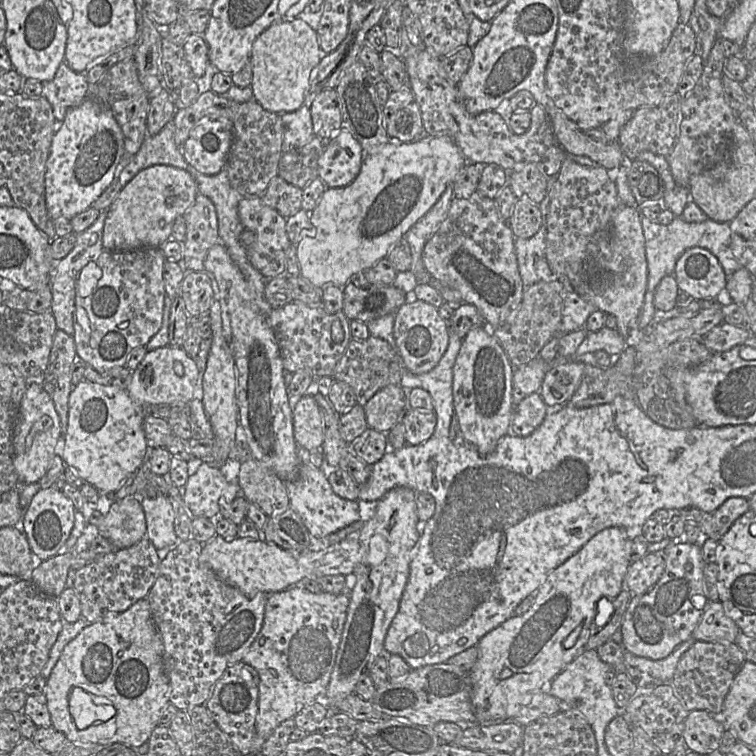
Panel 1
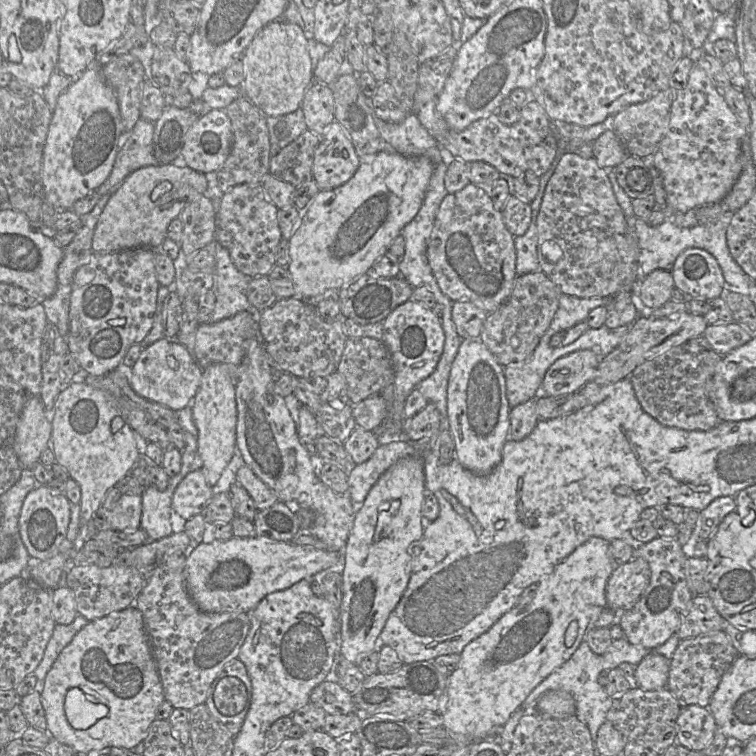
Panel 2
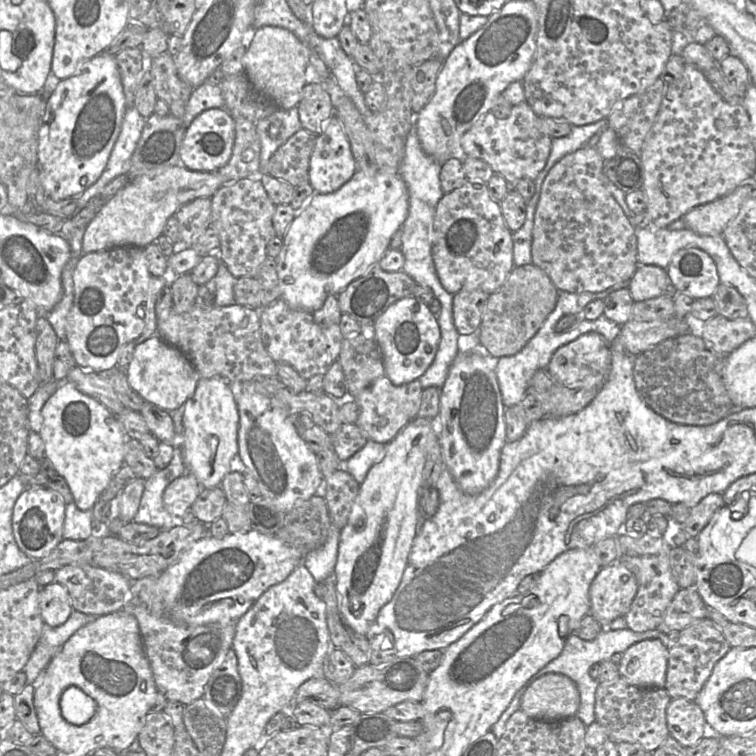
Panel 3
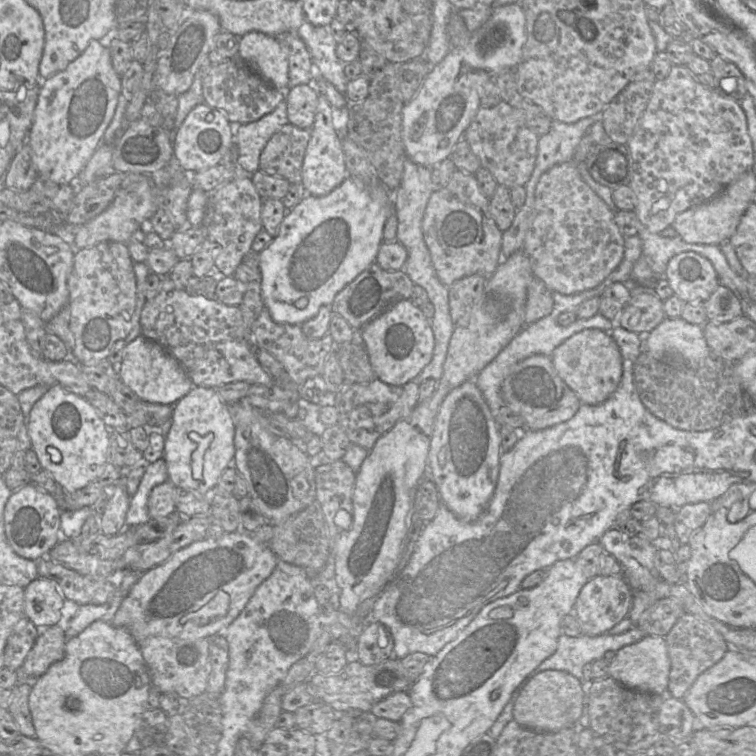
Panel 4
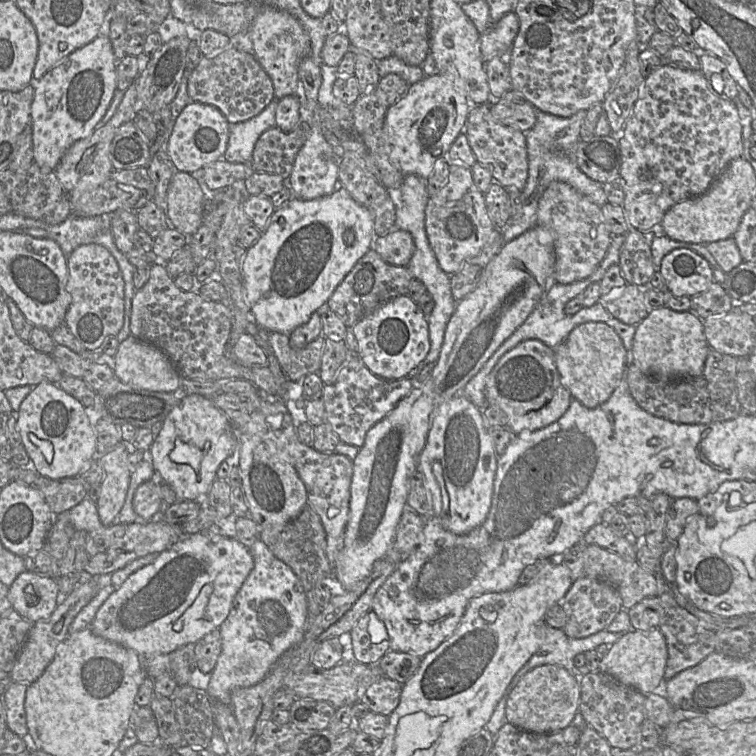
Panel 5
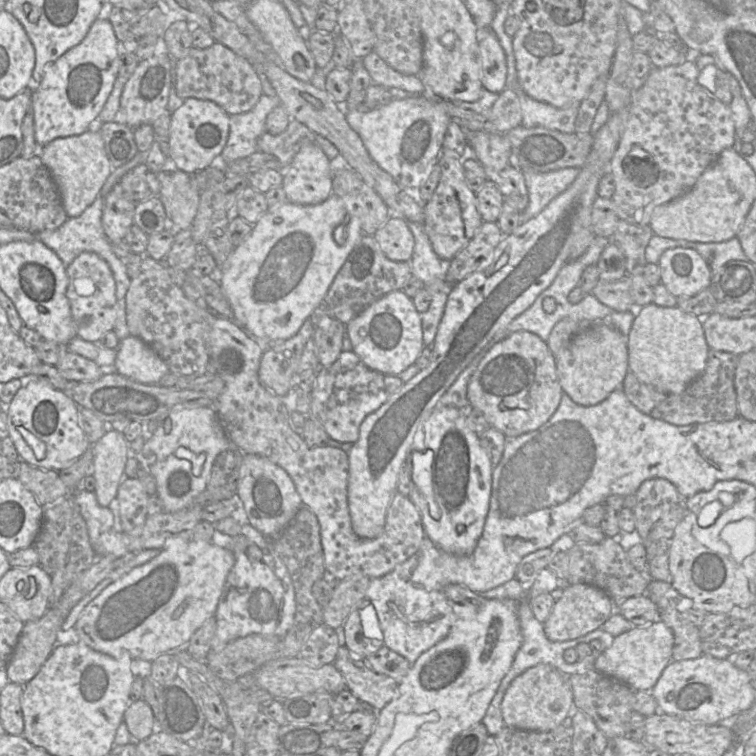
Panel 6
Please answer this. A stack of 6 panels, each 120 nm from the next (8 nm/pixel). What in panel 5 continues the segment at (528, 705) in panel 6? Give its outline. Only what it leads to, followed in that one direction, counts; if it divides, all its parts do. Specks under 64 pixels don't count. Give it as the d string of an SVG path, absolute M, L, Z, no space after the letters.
M545 664L527 672L511 691L506 703L507 722L525 731L553 733L572 724L580 704L580 681L559 665Z

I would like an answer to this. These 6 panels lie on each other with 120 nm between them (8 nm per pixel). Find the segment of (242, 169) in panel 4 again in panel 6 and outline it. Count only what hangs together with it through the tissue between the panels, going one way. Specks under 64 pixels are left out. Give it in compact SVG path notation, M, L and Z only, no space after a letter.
M262 94L251 110L230 115L228 140L210 166L226 165L255 153L258 138L266 132L266 117L278 105L279 99Z

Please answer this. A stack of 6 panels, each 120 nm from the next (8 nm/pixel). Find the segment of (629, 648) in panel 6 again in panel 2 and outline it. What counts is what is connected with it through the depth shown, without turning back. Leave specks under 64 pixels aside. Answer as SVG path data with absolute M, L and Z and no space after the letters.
M656 652L647 654L635 667L634 685L649 691L667 688L669 661Z

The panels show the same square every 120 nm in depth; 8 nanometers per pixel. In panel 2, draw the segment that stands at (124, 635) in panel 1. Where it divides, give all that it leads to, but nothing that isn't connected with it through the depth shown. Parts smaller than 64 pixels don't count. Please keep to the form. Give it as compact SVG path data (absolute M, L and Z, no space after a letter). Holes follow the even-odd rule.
M131 605L104 617L89 621L60 652L44 679L41 703L45 711L47 731L51 738L70 746L77 754L86 755L90 751L107 751L112 747L132 749L143 742L156 719L159 706L165 700L162 682L152 655L150 642L145 630L142 613ZM70 688L80 688L88 697L109 708L109 713L85 730L73 728L66 717L64 702Z

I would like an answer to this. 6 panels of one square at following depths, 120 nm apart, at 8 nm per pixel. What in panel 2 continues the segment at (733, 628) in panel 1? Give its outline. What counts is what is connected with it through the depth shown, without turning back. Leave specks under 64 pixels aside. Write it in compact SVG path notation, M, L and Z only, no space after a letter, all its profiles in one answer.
M694 595L689 608L675 634L679 638L687 639L699 635L724 631L729 624L716 610L707 595Z

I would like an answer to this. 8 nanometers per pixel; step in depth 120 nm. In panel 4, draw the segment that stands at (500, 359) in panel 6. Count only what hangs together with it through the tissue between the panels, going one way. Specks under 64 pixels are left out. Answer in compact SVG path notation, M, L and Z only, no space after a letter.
M536 354L515 364L507 374L501 386L501 395L506 405L519 414L525 423L525 430L540 430L571 419L582 402L559 377L550 356Z

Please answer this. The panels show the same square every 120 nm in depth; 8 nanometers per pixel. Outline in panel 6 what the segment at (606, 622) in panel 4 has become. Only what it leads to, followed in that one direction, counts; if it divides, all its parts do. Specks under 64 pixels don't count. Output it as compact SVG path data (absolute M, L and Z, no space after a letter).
M587 583L567 585L555 599L549 618L543 623L546 637L551 641L567 641L601 628L616 611L616 603L604 590Z

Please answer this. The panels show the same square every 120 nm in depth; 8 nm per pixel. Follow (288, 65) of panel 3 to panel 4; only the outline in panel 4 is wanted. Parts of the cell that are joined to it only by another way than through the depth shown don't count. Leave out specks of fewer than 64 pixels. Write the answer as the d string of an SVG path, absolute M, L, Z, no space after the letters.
M250 32L243 35L239 39L239 57L278 91L286 91L291 88L288 85L288 60L275 37L261 32Z

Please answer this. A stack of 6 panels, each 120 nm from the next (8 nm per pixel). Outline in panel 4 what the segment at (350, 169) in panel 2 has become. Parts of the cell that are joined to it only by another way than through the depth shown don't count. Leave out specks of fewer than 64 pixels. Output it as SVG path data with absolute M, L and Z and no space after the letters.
M320 94L303 160L301 184L306 195L325 196L340 186L347 177L343 143L333 127L331 105L325 96Z

